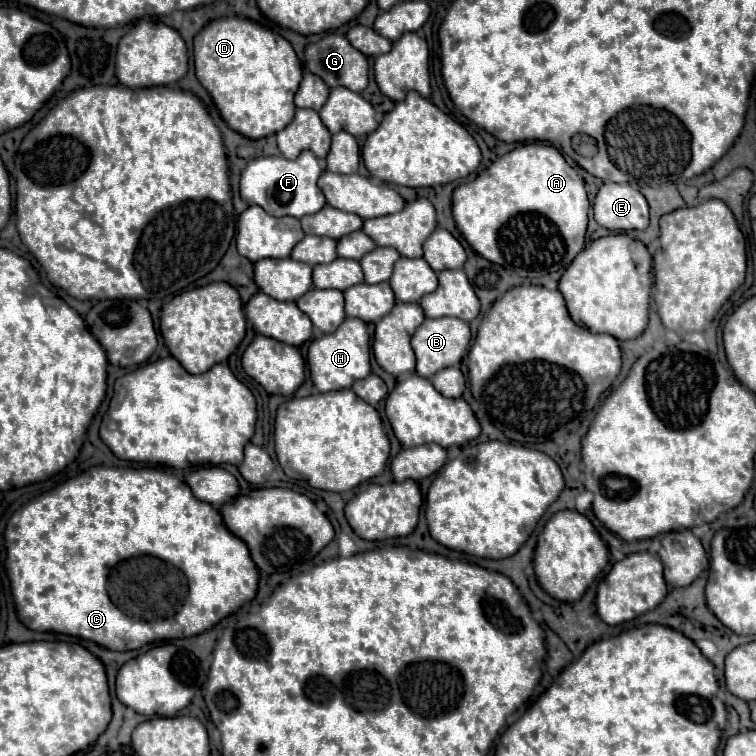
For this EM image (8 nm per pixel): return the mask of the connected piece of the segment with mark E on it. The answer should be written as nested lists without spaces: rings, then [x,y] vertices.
[[[605,182],[595,198],[595,220],[607,230],[645,230],[649,226],[649,206],[645,196],[629,186]]]

